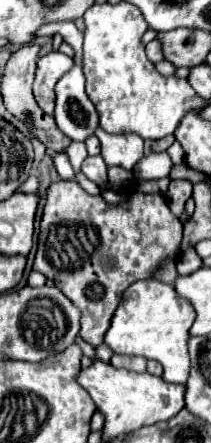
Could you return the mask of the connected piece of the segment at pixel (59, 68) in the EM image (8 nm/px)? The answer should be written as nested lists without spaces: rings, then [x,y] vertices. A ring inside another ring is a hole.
[[[51,51],[37,61],[34,79],[34,99],[47,114],[53,115],[55,108],[54,85],[74,65],[74,60],[63,53]]]

